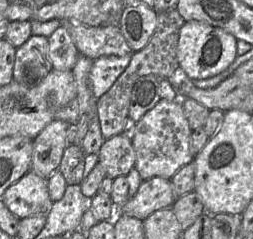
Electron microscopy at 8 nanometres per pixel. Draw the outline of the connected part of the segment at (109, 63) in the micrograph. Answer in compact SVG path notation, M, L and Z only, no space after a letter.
M132 55L102 56L93 61L89 80L96 99L107 92L131 61Z

